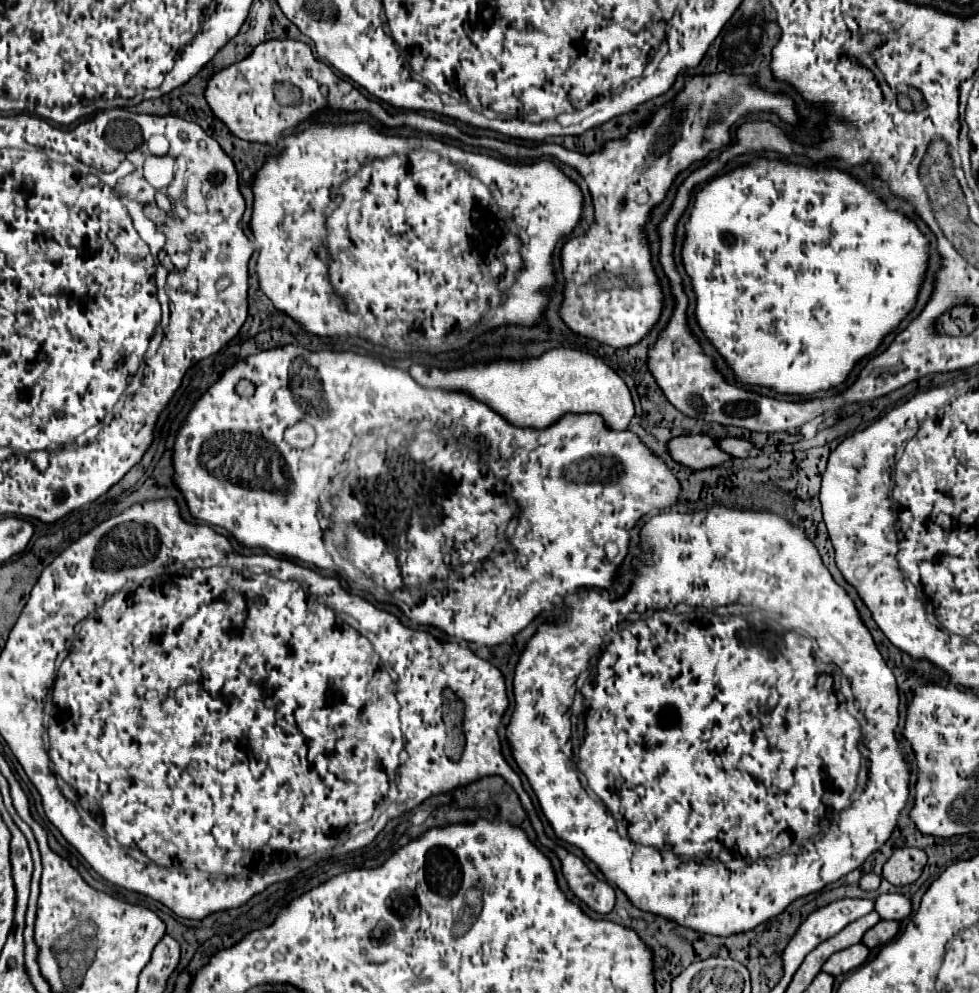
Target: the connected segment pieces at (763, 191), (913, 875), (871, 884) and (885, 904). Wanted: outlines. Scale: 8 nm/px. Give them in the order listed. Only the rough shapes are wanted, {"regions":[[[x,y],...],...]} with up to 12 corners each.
{"regions":[[[757,157],[681,261],[737,385],[815,397],[913,311],[929,239]],[[897,849],[883,865],[891,885],[919,879],[923,849]],[[865,873],[859,881],[861,889],[879,889],[881,877]],[[879,895],[875,911],[881,919],[903,921],[913,913],[911,897]]]}

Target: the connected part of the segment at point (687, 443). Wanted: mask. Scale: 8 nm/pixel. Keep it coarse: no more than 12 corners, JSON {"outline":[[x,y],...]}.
{"outline":[[685,435],[669,441],[675,461],[691,469],[731,459],[713,437]]}

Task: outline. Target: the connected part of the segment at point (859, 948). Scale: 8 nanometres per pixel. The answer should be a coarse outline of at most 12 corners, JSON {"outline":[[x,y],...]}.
{"outline":[[863,943],[831,955],[823,971],[837,977],[869,957]]}

